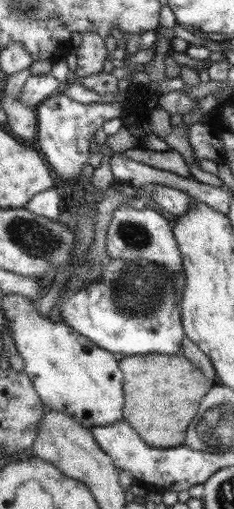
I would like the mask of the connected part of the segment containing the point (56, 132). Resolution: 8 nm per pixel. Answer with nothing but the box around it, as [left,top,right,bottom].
[35,93,122,186]

